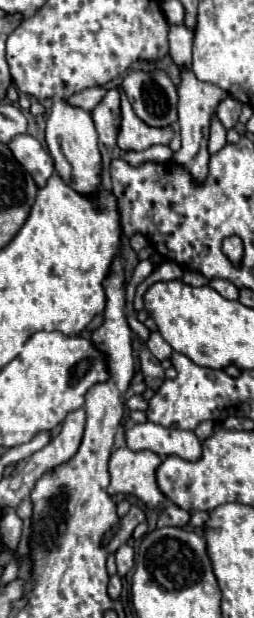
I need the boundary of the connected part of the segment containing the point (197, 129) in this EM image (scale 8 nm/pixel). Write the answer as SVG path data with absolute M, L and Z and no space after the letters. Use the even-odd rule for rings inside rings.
M182 72L182 84L178 88L178 124L180 124L180 134L182 134L182 148L178 152L174 152L172 160L176 164L180 164L182 168L188 170L190 178L196 184L202 184L208 176L208 162L210 162L210 154L208 154L208 124L210 124L210 116L214 112L214 108L226 98L226 92L222 92L220 88L214 88L212 84L202 84L194 72Z

